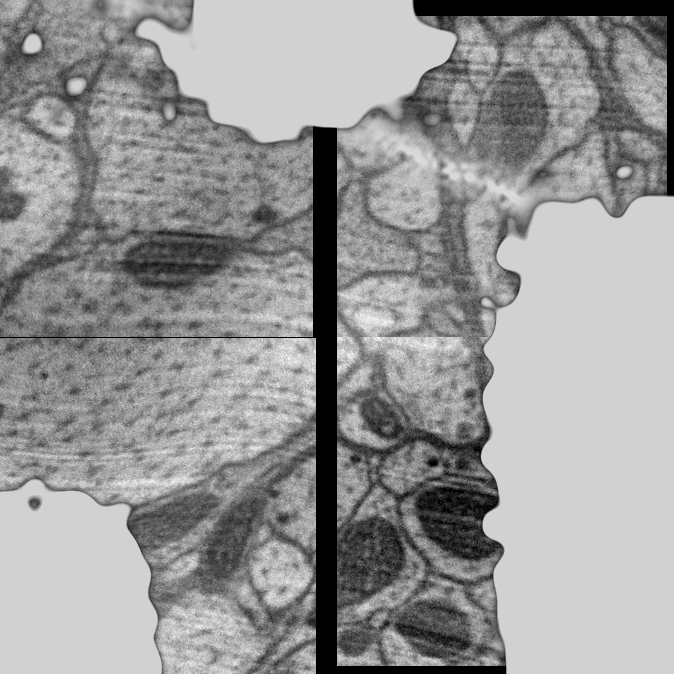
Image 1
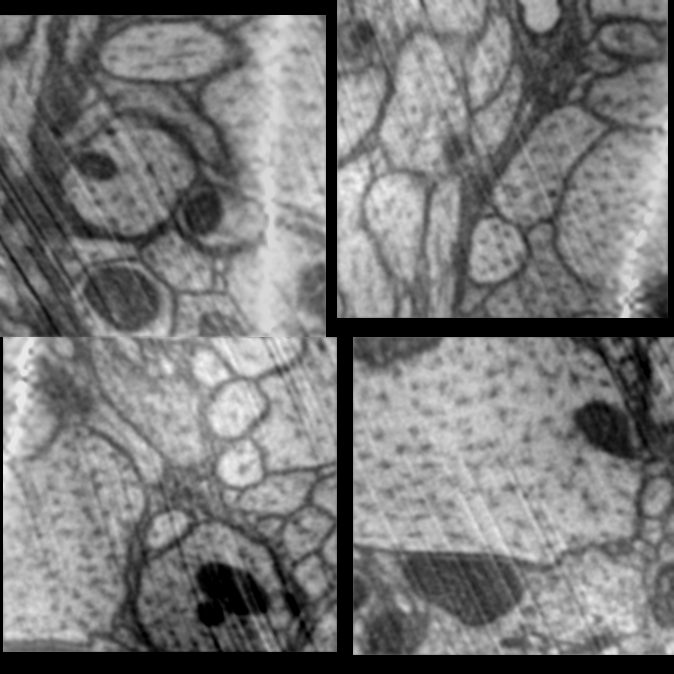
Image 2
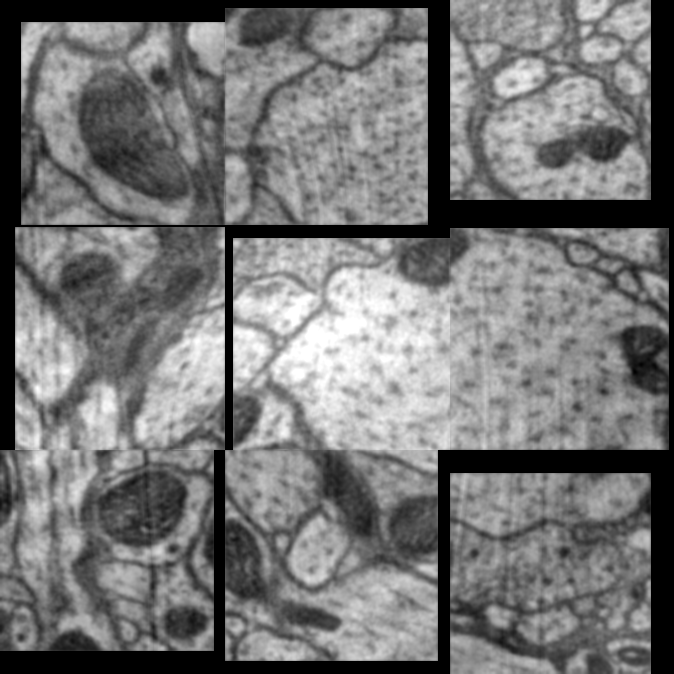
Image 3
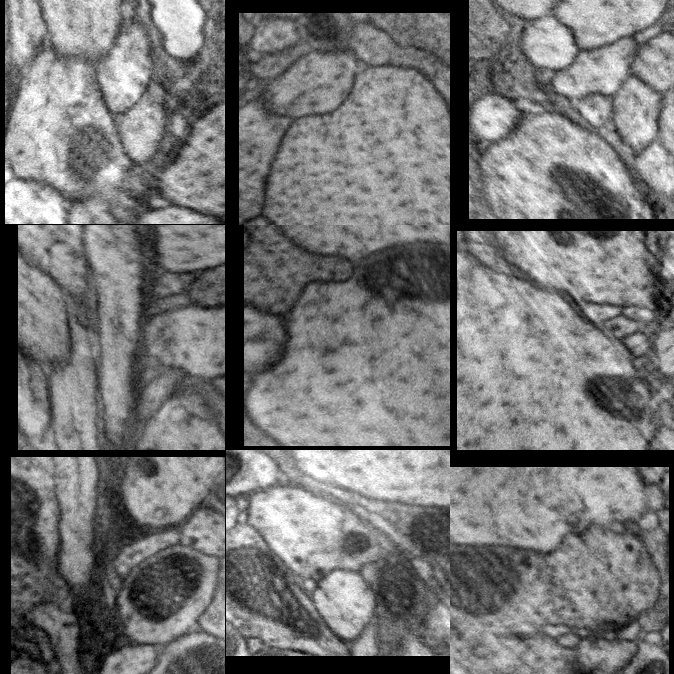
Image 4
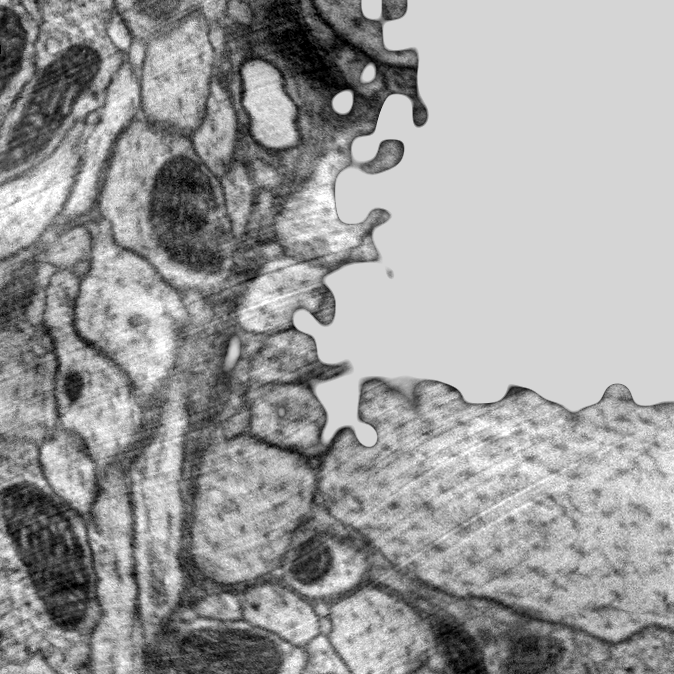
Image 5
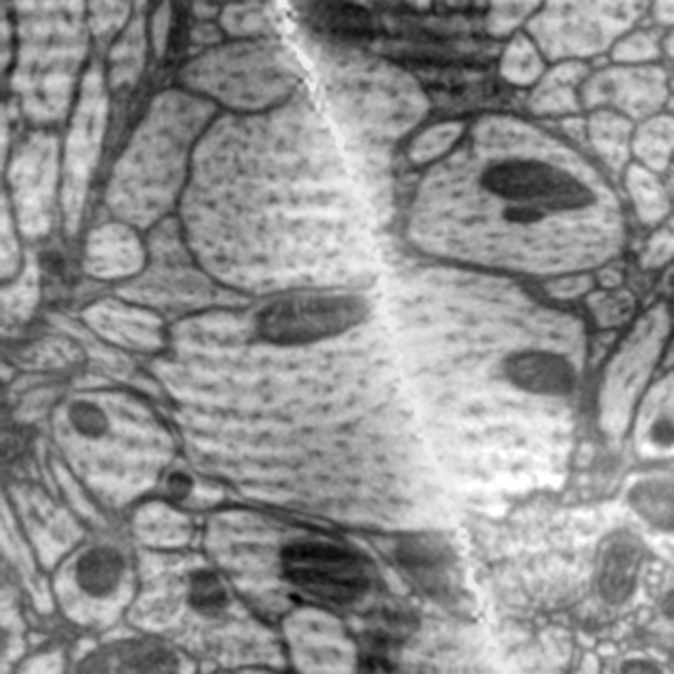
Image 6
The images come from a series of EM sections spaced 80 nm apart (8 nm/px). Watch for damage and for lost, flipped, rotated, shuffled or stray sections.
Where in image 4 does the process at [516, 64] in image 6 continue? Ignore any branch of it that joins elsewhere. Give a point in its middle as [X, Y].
[548, 43]

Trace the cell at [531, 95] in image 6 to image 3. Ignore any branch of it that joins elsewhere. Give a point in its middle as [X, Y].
[631, 20]

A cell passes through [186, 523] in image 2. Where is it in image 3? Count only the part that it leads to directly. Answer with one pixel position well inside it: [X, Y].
[518, 77]

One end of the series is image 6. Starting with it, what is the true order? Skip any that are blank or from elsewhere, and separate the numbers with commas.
6, 2, 4, 1, 5, 3

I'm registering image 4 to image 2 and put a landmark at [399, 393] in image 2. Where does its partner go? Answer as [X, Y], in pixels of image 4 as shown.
[410, 332]

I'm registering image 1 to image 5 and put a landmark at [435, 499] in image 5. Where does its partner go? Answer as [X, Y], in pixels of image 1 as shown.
[248, 370]

